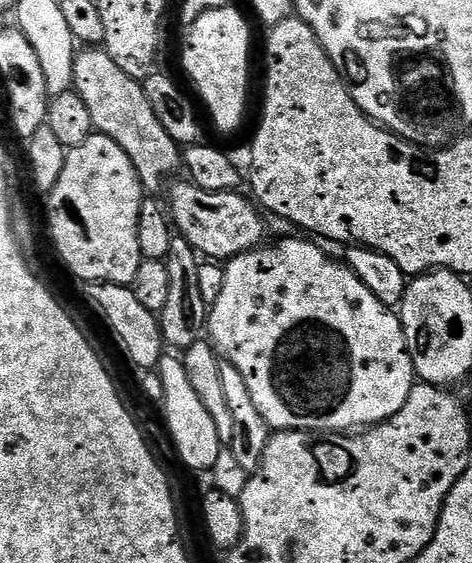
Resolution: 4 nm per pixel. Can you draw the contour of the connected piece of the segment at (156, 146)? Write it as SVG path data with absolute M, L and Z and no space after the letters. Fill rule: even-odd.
M86 47L75 56L72 89L73 92L80 95L80 99L84 99L84 107L88 107L88 115L92 115L95 130L103 133L108 139L112 139L122 148L124 155L128 155L128 159L132 159L143 190L158 189L162 184L165 186L175 176L173 173L183 164L183 150L174 142L172 135L168 135L168 131L164 131L160 119L156 119L156 115L148 103L148 95L144 95L142 90L142 82L124 75L124 71L120 71L120 67L116 67L116 63L112 63L105 48Z

